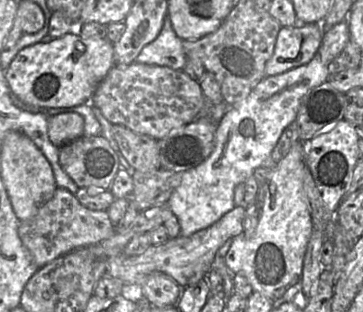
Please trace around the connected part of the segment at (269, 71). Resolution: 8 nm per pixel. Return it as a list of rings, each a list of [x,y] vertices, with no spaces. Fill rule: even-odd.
[[[319,23],[302,24],[279,30],[273,55],[265,66],[265,75],[273,76],[309,63],[318,52],[323,37]]]

